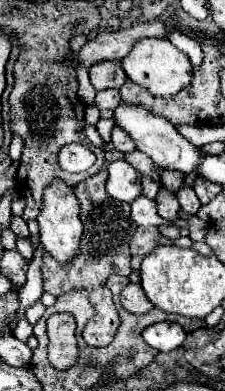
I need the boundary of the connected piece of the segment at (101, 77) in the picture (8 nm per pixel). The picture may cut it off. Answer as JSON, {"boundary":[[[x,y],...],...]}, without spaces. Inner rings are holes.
{"boundary":[[[101,61],[101,63],[93,65],[93,69],[89,69],[89,77],[97,91],[119,89],[127,81],[127,75],[125,75],[121,63],[117,63],[117,61]]]}

